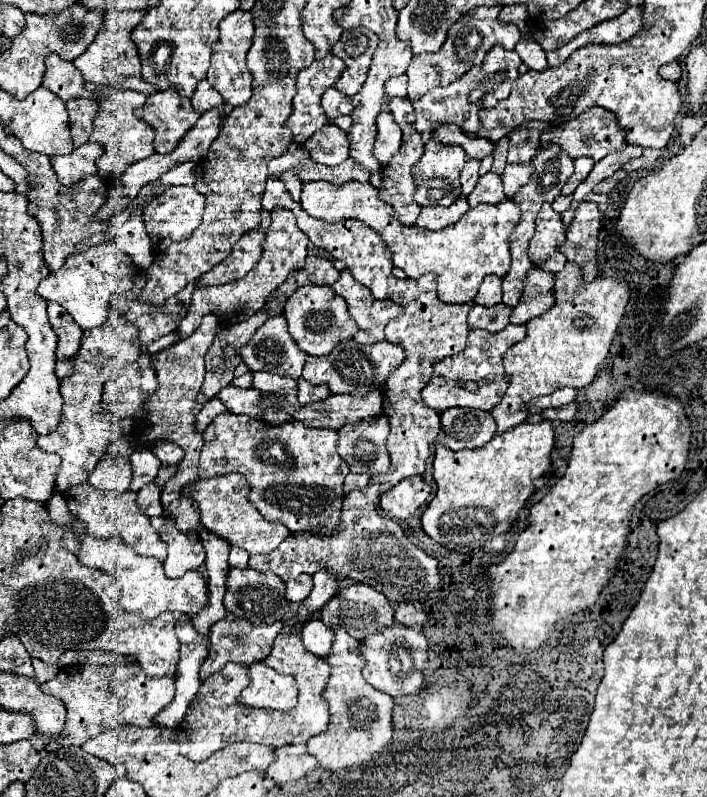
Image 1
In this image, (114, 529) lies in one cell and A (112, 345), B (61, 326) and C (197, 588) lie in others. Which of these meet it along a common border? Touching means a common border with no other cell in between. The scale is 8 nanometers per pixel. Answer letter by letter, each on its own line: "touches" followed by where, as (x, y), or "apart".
A: touches (74, 485)
B: apart
C: touches (115, 539)

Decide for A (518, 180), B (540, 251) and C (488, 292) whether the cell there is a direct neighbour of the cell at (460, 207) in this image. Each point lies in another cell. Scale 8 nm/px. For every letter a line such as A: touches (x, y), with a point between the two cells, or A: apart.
A: apart
B: apart
C: apart

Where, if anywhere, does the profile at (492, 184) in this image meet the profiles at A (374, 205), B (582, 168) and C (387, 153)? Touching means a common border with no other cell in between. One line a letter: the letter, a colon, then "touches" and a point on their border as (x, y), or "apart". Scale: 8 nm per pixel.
A: touches (488, 203)
B: apart
C: apart

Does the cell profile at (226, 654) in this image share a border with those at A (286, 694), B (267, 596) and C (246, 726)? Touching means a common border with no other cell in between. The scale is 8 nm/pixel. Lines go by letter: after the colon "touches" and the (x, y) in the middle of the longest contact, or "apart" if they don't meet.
A: touches (255, 661)
B: touches (251, 623)
C: touches (223, 667)

